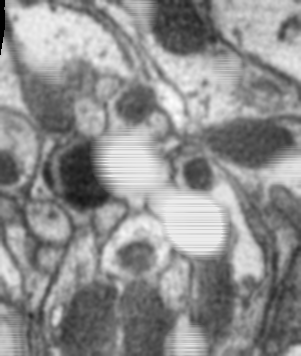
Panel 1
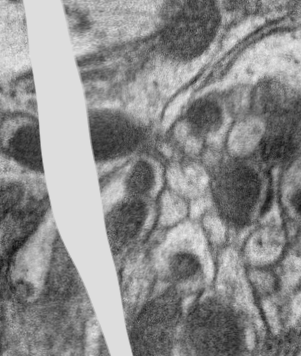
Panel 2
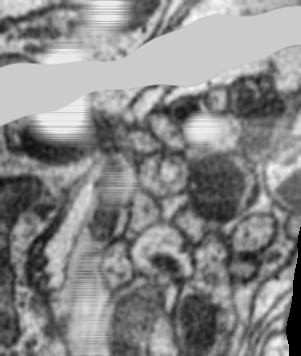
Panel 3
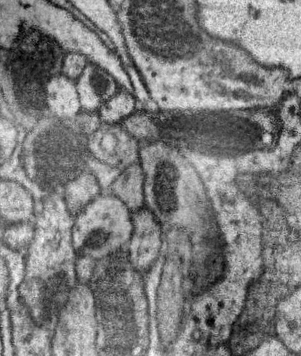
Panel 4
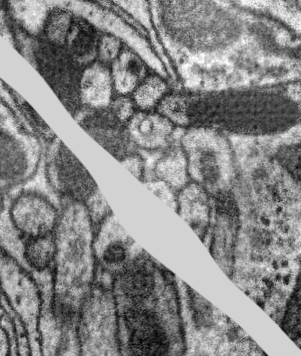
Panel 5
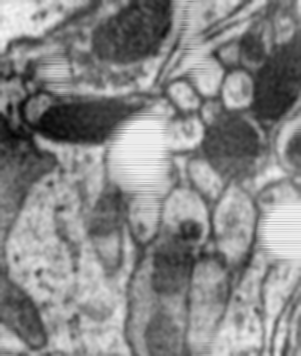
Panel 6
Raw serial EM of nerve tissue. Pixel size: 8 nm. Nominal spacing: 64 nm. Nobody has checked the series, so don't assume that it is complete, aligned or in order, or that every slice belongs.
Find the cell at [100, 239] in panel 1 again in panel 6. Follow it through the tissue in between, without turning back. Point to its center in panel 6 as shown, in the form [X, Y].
[205, 179]

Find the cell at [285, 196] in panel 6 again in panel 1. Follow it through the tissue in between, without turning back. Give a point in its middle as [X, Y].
[50, 226]

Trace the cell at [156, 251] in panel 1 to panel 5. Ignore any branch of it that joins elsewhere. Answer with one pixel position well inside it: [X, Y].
[121, 238]

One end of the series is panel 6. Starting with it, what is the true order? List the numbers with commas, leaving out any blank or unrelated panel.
6, 5, 4, 3, 2, 1

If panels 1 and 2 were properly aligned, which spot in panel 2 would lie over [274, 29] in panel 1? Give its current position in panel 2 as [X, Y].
[97, 19]

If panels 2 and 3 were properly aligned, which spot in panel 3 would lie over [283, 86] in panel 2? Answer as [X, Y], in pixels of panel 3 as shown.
[258, 87]

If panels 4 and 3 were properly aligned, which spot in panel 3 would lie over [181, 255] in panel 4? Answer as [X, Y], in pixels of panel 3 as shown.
[80, 263]

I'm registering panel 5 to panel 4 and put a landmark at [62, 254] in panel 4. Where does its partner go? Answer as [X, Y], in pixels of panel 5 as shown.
[83, 274]

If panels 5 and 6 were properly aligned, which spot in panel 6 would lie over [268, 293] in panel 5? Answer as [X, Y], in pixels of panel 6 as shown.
[61, 299]

